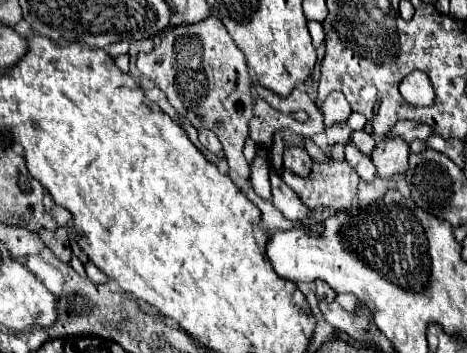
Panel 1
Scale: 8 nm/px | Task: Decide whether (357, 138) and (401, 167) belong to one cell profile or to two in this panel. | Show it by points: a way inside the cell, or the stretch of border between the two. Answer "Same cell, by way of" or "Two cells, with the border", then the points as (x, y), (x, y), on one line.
Two cells, with the border (370, 155), (373, 152), (373, 149), (376, 147), (377, 139)

